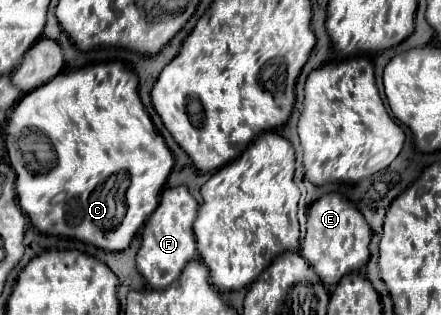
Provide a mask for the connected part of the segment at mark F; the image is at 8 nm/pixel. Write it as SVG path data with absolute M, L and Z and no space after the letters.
M185 186L163 190L159 208L143 226L141 248L137 252L137 268L151 288L167 288L173 280L177 280L185 264L191 258L195 258L197 252L195 252L193 222L197 218L197 210L199 204Z

